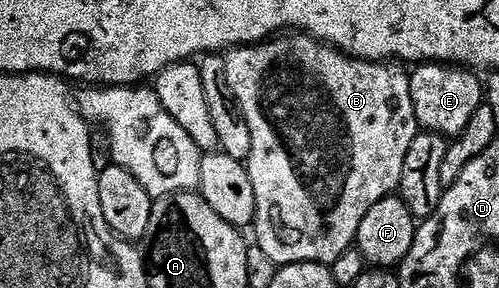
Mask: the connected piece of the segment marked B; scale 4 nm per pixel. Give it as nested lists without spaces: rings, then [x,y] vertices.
[[[274,34],[266,39],[258,40],[255,44],[239,44],[224,53],[227,62],[227,86],[231,86],[231,94],[235,94],[237,104],[241,107],[243,118],[247,122],[247,130],[251,130],[251,150],[247,154],[247,158],[243,161],[247,170],[247,178],[251,178],[251,190],[255,190],[255,214],[251,231],[257,235],[257,244],[261,247],[261,252],[269,260],[274,260],[274,265],[290,264],[291,262],[319,262],[320,264],[332,265],[335,258],[339,258],[339,254],[343,254],[343,250],[347,250],[356,241],[357,231],[359,230],[359,222],[363,222],[363,214],[367,214],[367,210],[371,210],[371,206],[375,206],[375,202],[379,202],[379,198],[390,195],[400,185],[401,175],[403,174],[403,158],[407,158],[407,146],[411,146],[411,142],[415,138],[415,134],[419,130],[417,127],[417,119],[415,118],[415,110],[411,110],[411,86],[409,85],[409,72],[406,71],[400,63],[386,62],[383,60],[361,60],[357,56],[348,56],[342,52],[340,48],[335,48],[331,44],[323,44],[321,41],[308,34]]]

